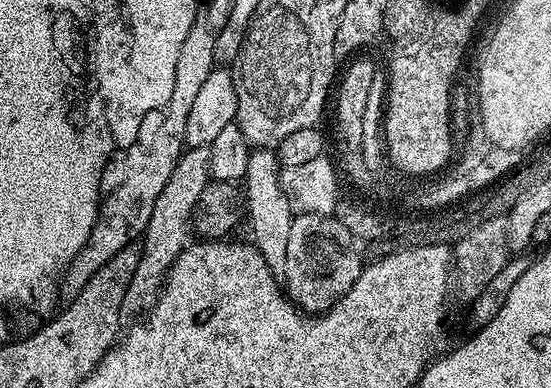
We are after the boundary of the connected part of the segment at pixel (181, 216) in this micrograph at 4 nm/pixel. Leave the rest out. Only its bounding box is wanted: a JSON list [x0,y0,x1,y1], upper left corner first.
[122,147,211,317]

